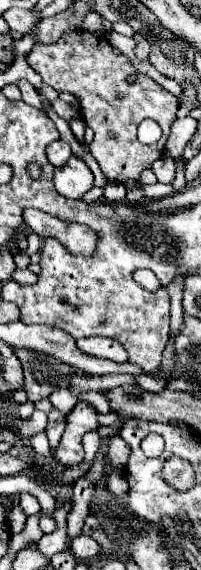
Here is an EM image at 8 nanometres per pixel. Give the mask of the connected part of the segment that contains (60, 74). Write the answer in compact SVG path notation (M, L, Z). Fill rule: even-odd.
M76 29L64 33L64 37L52 45L34 45L26 61L44 83L52 85L56 91L68 91L78 99L84 123L94 129L94 141L88 149L110 183L138 179L144 169L152 167L152 163L164 155L178 99L148 75L138 73L130 57L124 53L116 55L104 35ZM148 117L158 121L162 127L162 139L156 145L142 145L136 137L136 127Z

